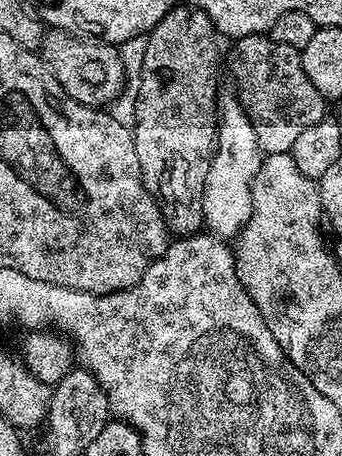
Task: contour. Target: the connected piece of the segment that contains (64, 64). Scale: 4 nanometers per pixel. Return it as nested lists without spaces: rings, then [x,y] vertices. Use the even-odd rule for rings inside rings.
[[[50,30],[42,37],[40,49],[42,61],[48,70],[64,86],[72,99],[90,108],[102,108],[113,104],[126,87],[126,71],[122,65],[122,53],[115,45],[100,40],[71,36],[69,32]]]

